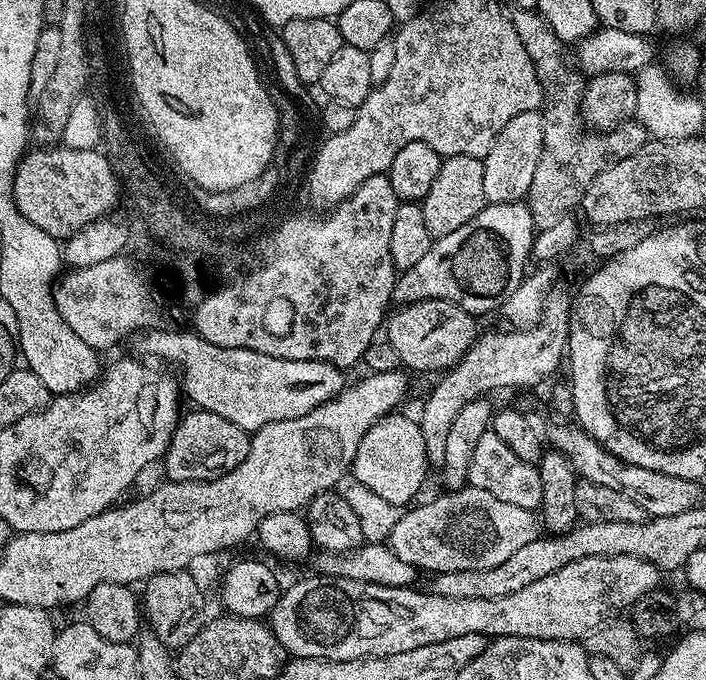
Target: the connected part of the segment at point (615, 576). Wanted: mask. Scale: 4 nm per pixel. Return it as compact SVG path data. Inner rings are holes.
M599 556L598 558L578 558L570 562L570 566L562 566L562 570L554 570L554 574L546 574L538 582L518 590L515 594L506 594L506 598L442 598L436 596L431 590L419 592L419 587L391 588L390 586L378 586L370 582L358 582L350 578L334 578L311 574L305 580L292 584L280 593L280 600L274 606L270 614L270 627L278 642L282 642L285 653L292 658L318 658L319 660L360 660L363 656L385 656L386 654L406 654L406 650L414 650L417 646L434 646L434 642L446 642L446 638L458 638L462 634L482 634L489 638L497 636L517 636L518 638L542 638L543 640L575 640L583 641L588 633L593 632L597 626L605 623L609 618L615 617L623 610L631 609L638 598L657 591L661 587L662 573L650 562L633 556Z

